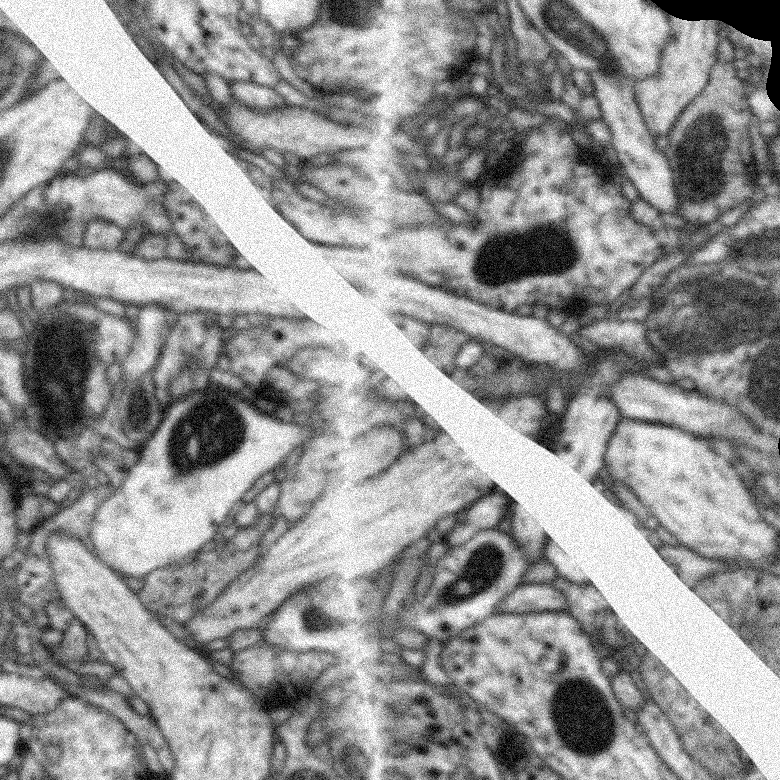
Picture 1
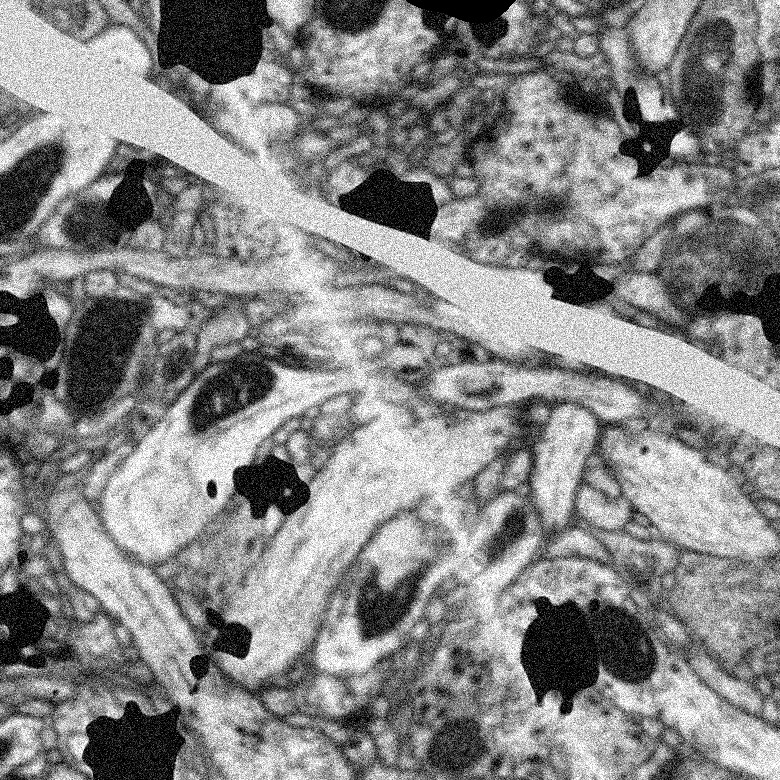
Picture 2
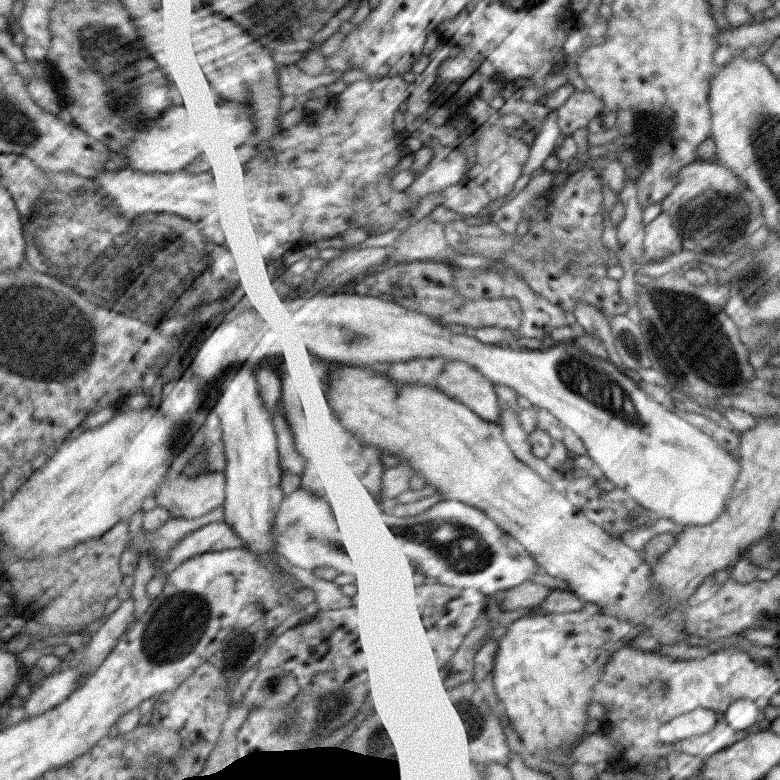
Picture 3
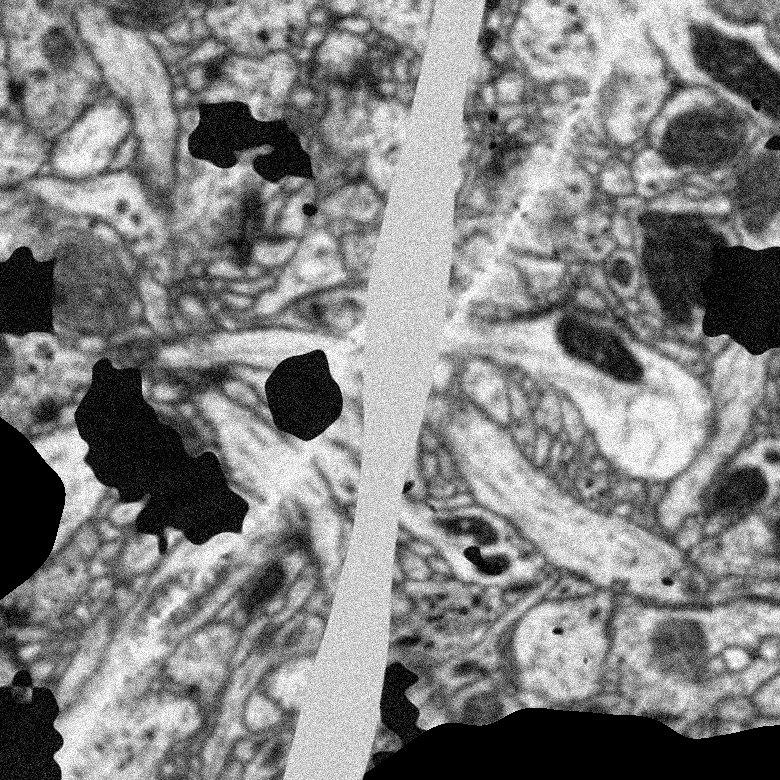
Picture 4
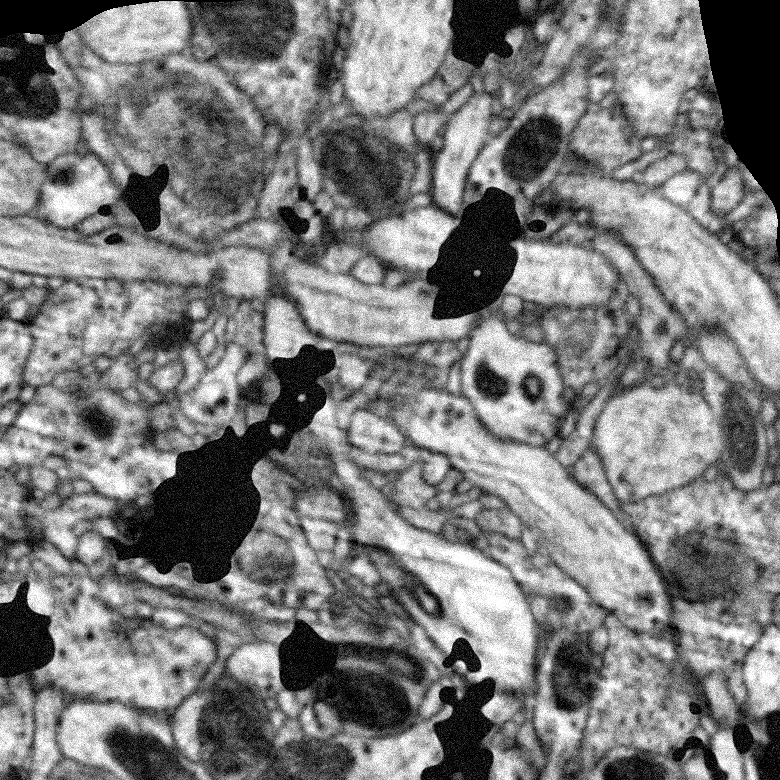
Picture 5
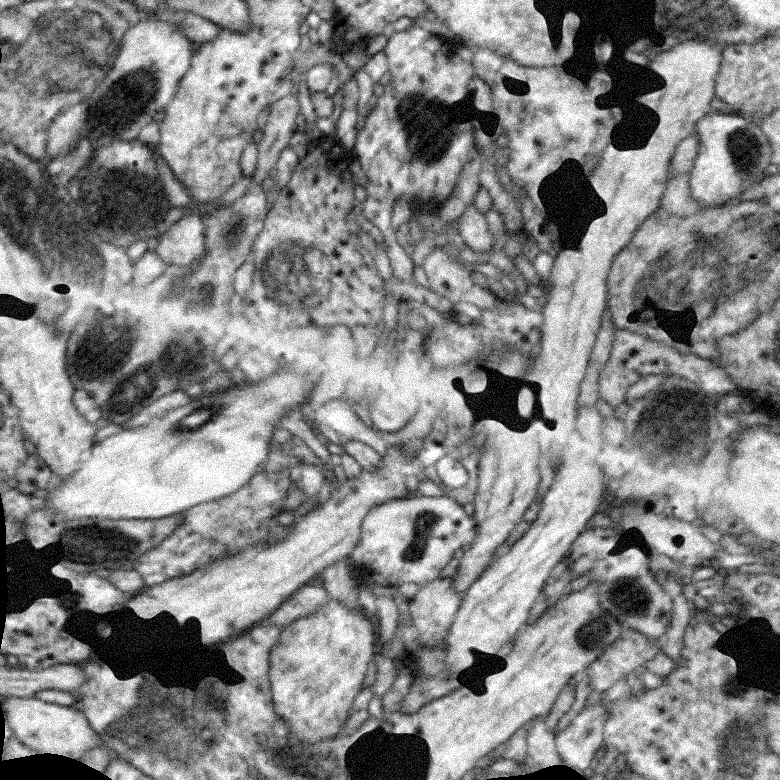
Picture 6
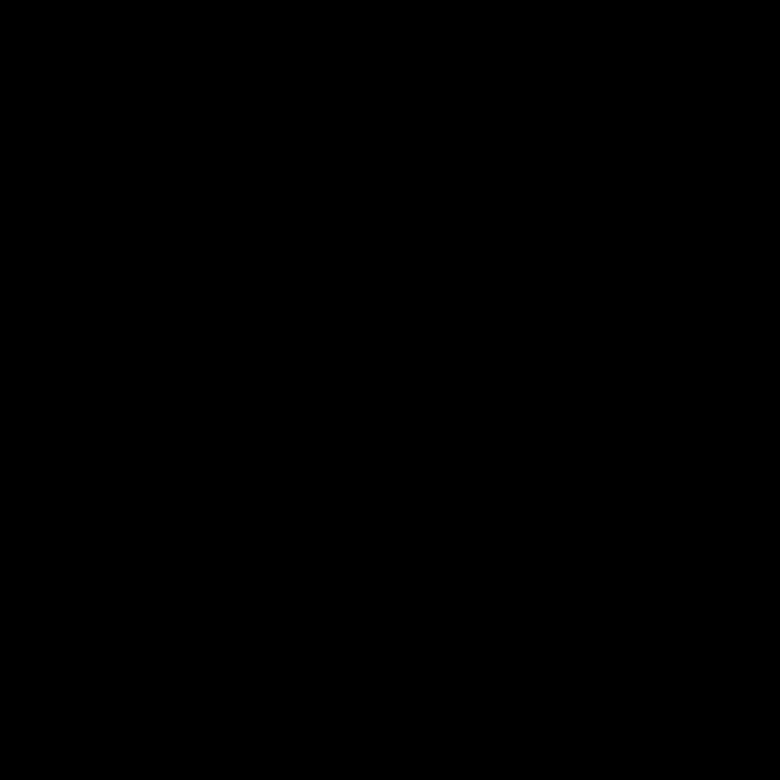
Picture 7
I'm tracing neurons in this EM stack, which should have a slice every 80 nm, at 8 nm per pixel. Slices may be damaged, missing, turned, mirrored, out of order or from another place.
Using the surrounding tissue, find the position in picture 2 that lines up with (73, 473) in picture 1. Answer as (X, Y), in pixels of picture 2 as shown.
(96, 441)

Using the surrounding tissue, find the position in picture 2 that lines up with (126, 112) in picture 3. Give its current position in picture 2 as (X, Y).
(703, 105)

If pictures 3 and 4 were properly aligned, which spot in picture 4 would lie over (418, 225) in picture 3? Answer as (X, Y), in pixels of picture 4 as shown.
(308, 250)

